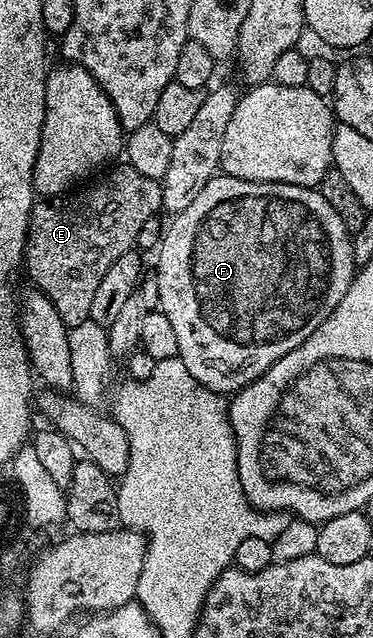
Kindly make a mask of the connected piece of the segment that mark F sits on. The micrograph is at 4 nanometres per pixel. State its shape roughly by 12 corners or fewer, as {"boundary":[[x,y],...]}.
{"boundary":[[217,174],[156,252],[196,382],[239,392],[336,310],[314,188]]}

